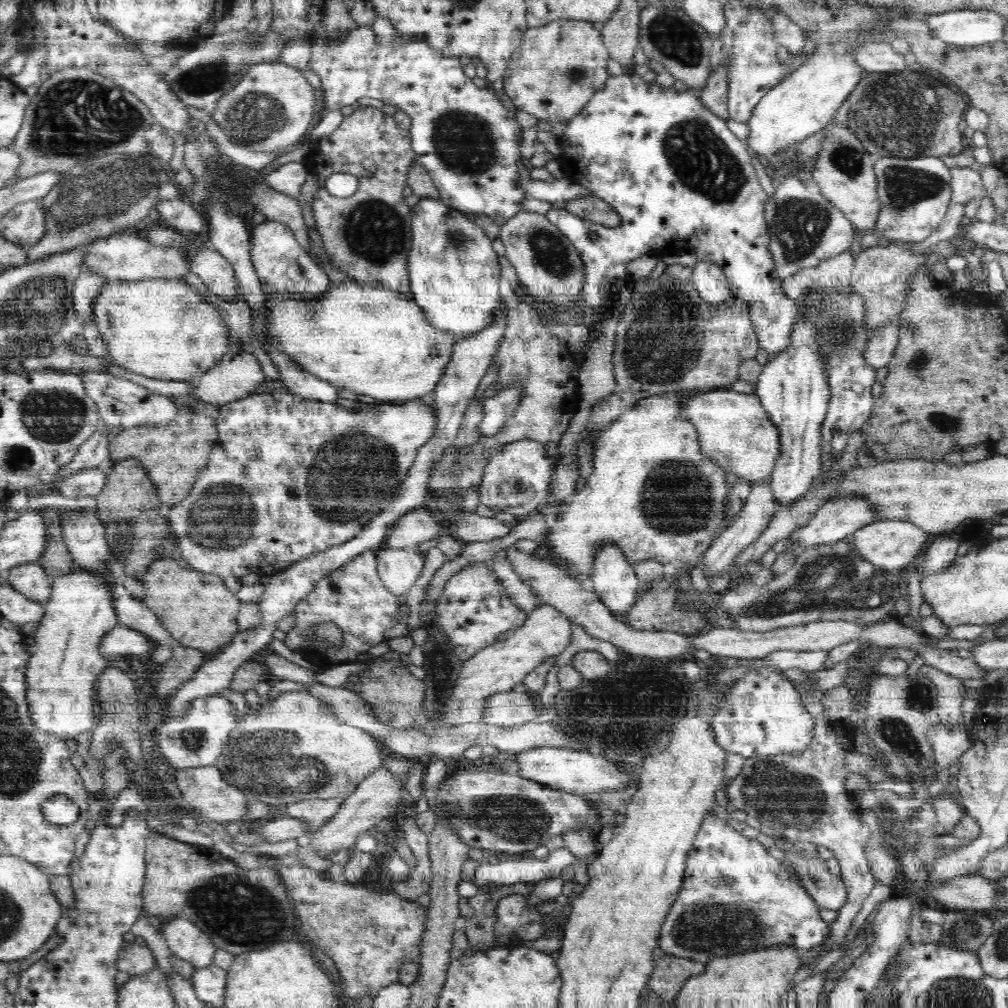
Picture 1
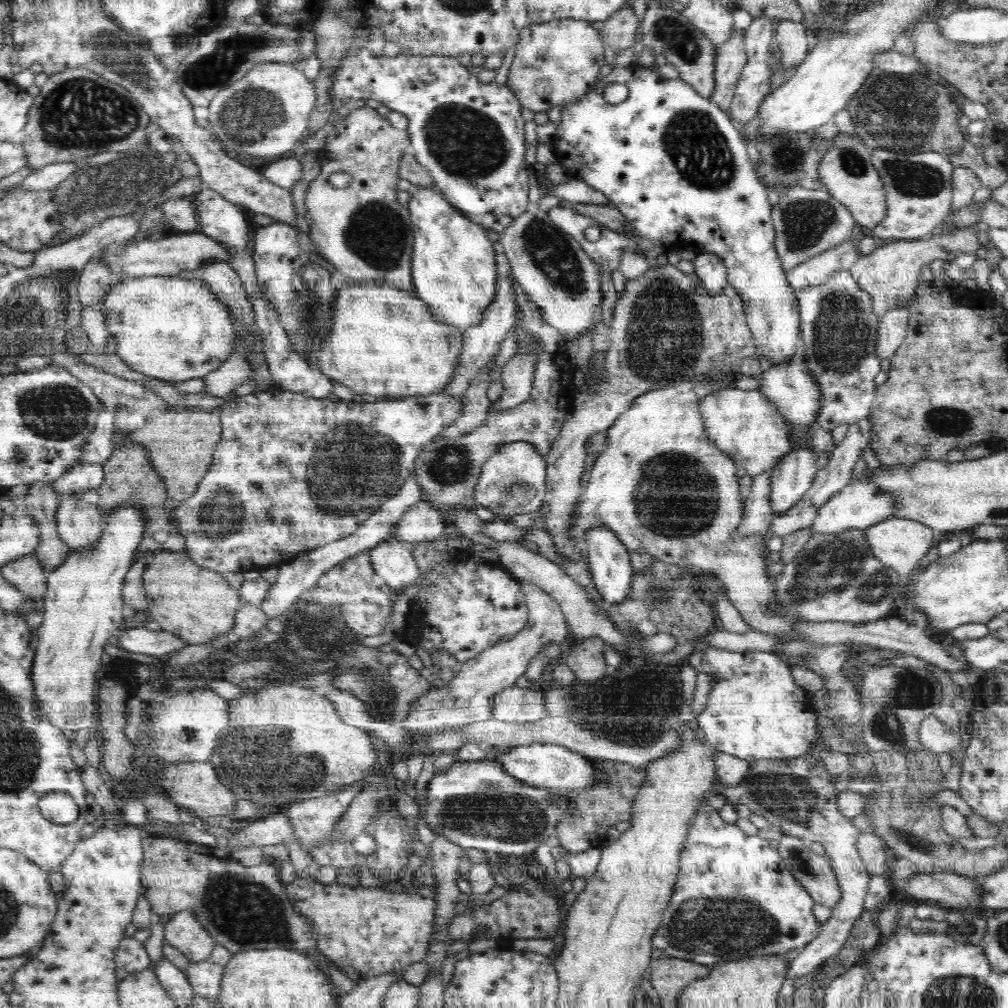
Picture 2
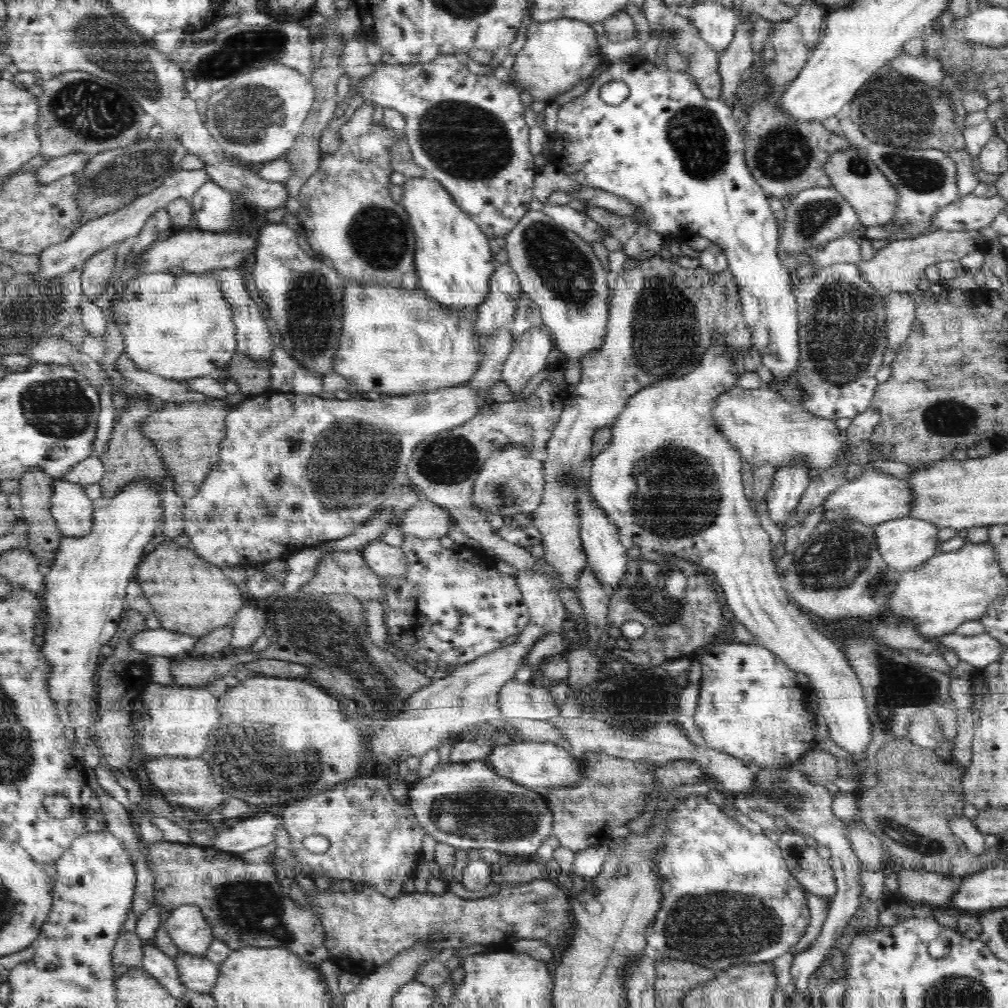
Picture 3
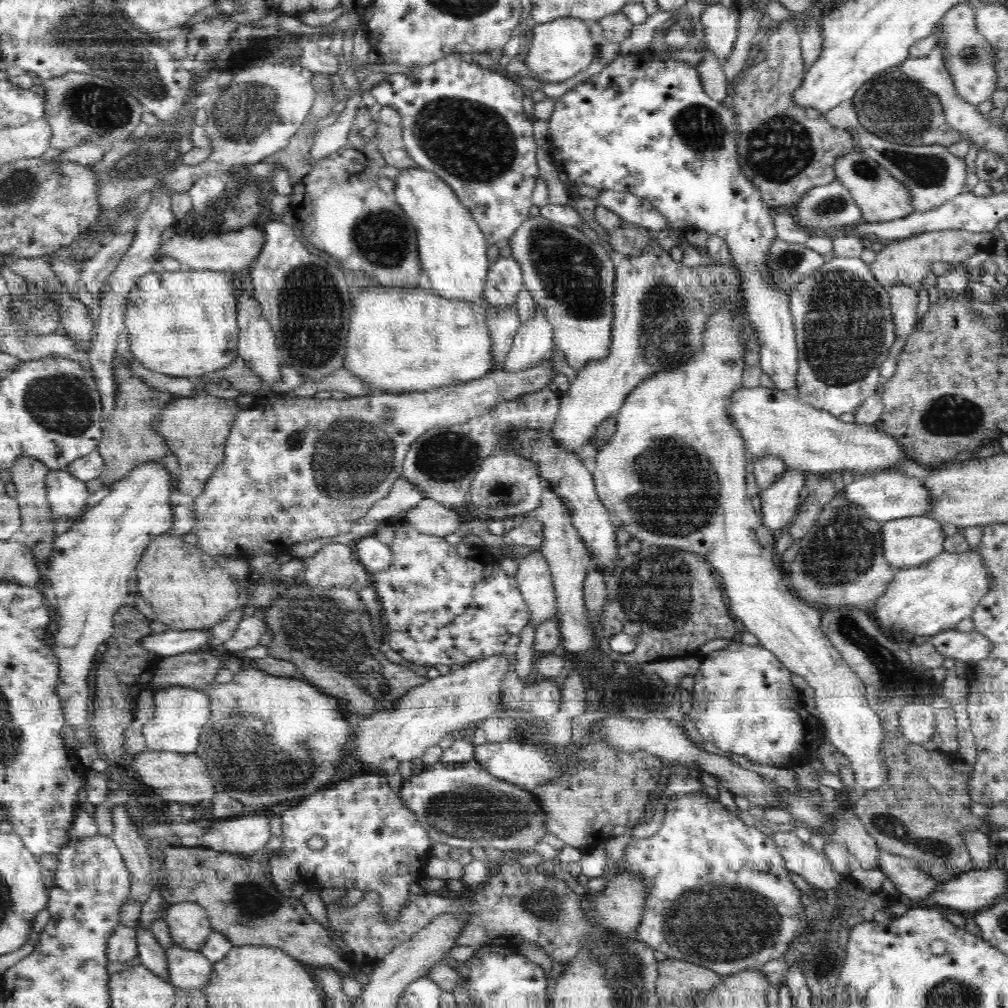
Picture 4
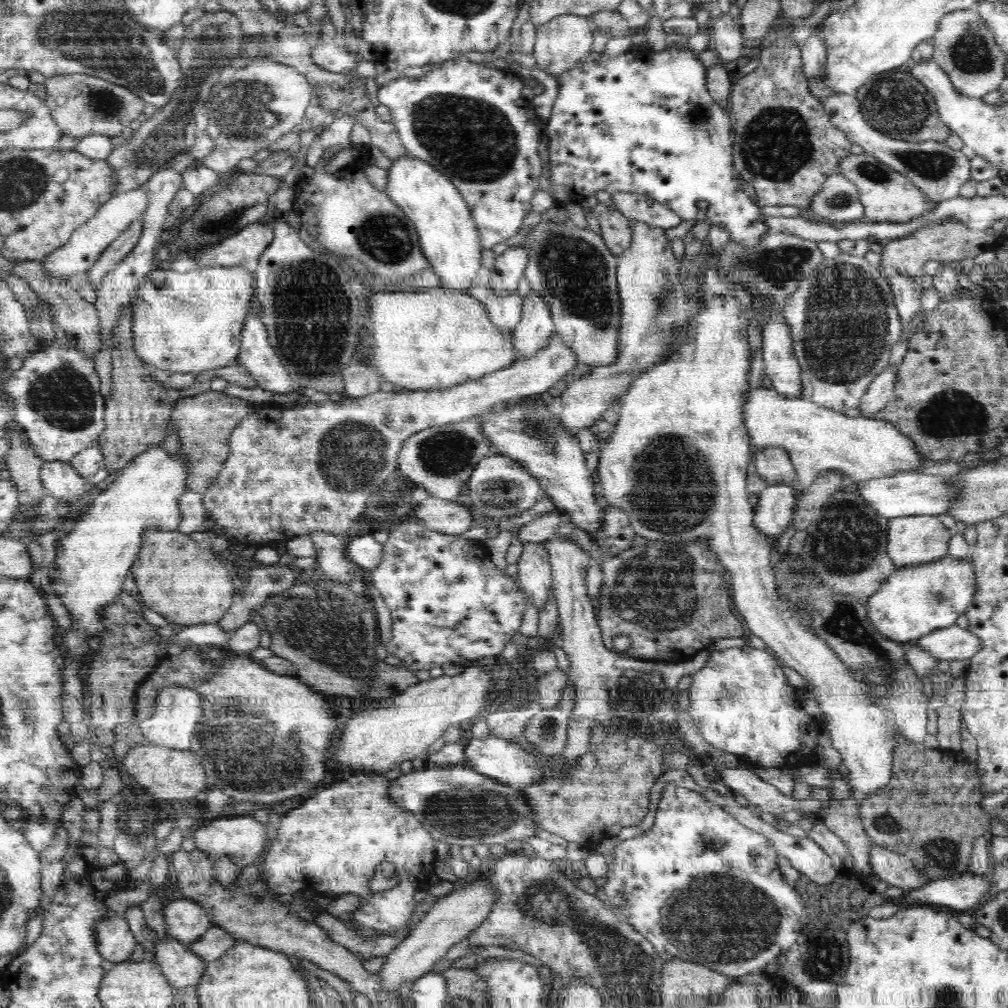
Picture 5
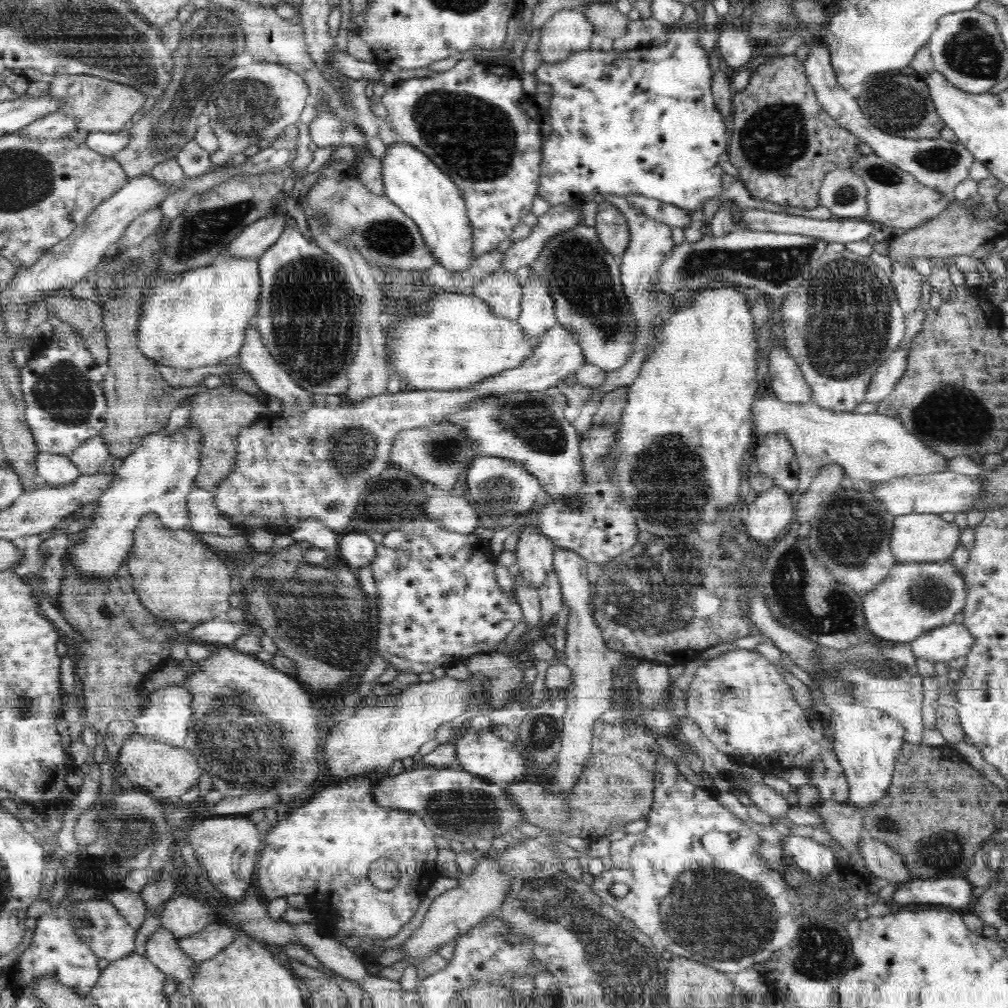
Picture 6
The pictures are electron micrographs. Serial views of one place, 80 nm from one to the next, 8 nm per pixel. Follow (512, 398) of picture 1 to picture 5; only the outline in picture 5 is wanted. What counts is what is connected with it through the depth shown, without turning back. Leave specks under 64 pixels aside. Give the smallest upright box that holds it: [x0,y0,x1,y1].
[513,290,555,362]

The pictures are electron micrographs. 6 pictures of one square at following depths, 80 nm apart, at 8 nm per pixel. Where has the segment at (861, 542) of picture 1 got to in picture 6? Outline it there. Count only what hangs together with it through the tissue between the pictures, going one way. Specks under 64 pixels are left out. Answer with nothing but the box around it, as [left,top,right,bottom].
[890,513,961,563]

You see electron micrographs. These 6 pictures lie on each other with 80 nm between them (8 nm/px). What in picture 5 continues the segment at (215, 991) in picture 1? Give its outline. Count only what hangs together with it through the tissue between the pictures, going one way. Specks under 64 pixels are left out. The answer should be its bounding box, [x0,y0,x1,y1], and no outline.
[154,935,206,989]

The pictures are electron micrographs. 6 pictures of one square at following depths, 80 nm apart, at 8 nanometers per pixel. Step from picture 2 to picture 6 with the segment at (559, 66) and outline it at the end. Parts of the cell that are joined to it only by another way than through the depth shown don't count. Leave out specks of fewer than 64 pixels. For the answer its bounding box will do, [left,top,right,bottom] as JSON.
[538,10,594,63]

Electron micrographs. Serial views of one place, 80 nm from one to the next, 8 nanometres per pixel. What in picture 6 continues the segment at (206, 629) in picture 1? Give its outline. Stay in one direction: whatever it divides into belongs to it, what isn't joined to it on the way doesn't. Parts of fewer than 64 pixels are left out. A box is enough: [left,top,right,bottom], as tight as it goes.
[126,512,237,623]

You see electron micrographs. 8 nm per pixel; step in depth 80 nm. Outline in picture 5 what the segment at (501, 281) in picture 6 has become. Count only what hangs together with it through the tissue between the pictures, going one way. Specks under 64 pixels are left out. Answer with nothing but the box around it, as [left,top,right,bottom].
[468,282,523,331]

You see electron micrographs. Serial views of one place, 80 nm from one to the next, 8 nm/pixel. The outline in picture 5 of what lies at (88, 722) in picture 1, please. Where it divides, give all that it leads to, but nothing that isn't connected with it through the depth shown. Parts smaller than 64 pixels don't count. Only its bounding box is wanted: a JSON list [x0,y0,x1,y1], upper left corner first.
[50,444,189,723]

